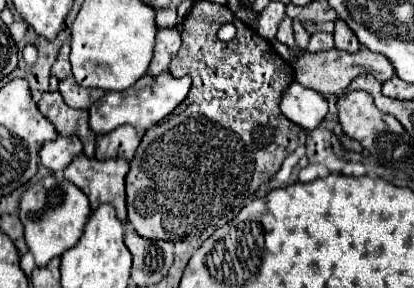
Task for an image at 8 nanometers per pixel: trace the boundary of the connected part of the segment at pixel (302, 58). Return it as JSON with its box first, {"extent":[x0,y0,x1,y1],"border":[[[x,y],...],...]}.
{"extent":[272,40,396,96],"border":[[[276,40],[272,46],[274,46],[274,50],[276,50],[286,62],[290,62],[290,64],[294,66],[296,80],[300,80],[300,84],[304,84],[306,88],[312,88],[312,90],[316,90],[316,92],[320,92],[320,94],[324,94],[324,96],[326,96],[326,94],[334,94],[334,96],[342,94],[342,92],[346,90],[346,86],[348,86],[356,76],[360,76],[362,72],[374,74],[380,82],[386,82],[388,78],[396,76],[396,70],[392,68],[390,60],[388,60],[386,56],[380,56],[380,54],[368,50],[368,48],[360,48],[360,50],[354,52],[354,54],[342,52],[342,50],[338,50],[338,48],[332,48],[332,50],[318,52],[318,54],[302,52],[300,56],[292,58],[290,50],[288,50],[284,44],[280,44],[278,40]]]}

